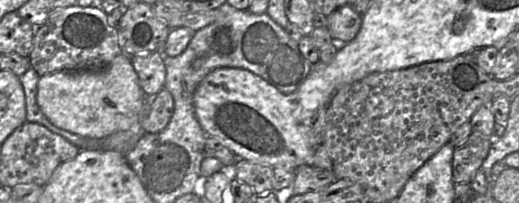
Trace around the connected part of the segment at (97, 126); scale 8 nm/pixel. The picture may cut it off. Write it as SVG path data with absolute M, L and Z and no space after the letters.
M122 52L102 70L57 71L40 76L37 103L49 121L84 138L103 138L117 131L126 130L139 118L145 118L145 98L131 57Z

